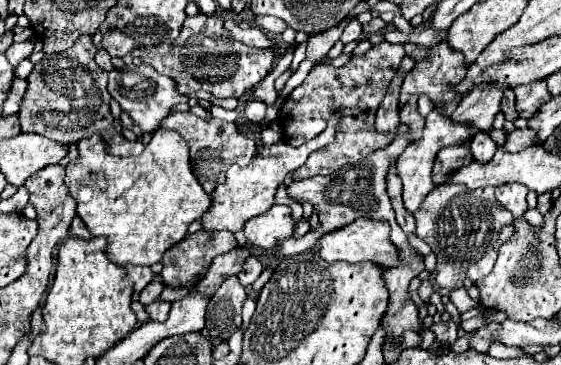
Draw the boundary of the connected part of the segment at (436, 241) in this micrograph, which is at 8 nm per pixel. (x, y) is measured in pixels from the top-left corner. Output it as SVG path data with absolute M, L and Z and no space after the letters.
M440 185L430 191L420 205L420 211L414 215L416 219L416 235L424 239L438 263L434 273L430 275L430 283L434 291L450 293L454 289L464 287L466 269L482 257L482 251L492 247L498 239L498 233L504 225L514 223L514 215L504 211L494 199L494 189L466 189L464 185Z

